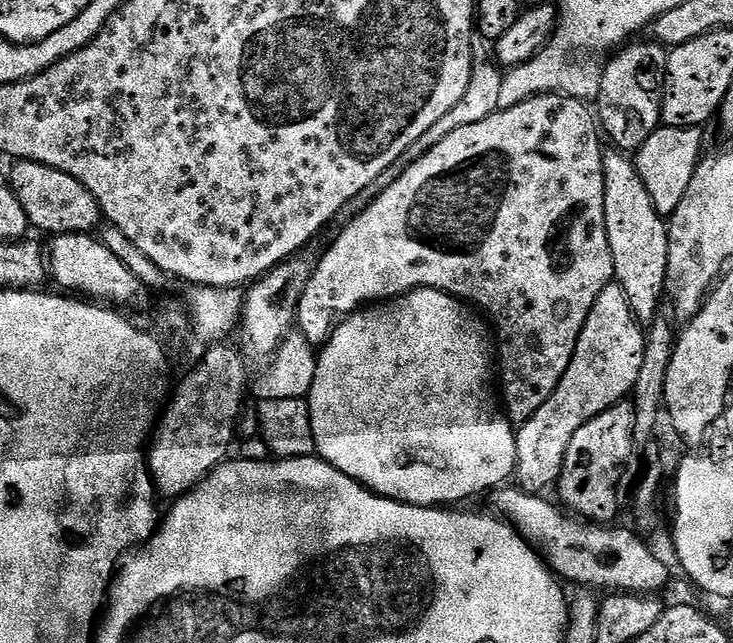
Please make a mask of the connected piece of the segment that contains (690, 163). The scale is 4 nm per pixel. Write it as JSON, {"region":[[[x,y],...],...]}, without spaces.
{"region":[[[661,126],[654,134],[650,134],[650,138],[646,138],[644,145],[635,153],[636,169],[660,216],[671,218],[674,210],[678,210],[678,202],[682,202],[682,194],[686,194],[686,190],[690,186],[690,178],[694,178],[696,167],[700,165],[702,153],[705,151],[705,149],[703,150],[704,136],[702,133],[700,128]]]}

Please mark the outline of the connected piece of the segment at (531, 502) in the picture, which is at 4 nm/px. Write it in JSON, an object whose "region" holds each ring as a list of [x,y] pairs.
{"region":[[[516,486],[501,487],[495,496],[497,508],[495,511],[540,553],[557,577],[563,578],[565,581],[573,580],[576,584],[585,584],[588,587],[585,589],[588,590],[608,588],[604,590],[612,594],[660,594],[660,591],[667,586],[667,566],[635,536],[637,533],[631,527],[629,527],[630,529],[616,528],[617,526],[591,523],[569,514],[559,503],[551,504],[550,501],[544,500],[548,498],[543,495],[525,492]]]}

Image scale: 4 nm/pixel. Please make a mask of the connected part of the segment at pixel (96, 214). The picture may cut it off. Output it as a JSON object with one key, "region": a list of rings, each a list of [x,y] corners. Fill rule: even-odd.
{"region":[[[16,160],[13,163],[10,187],[26,210],[28,223],[40,232],[52,232],[53,237],[68,232],[91,233],[95,224],[102,220],[100,203],[70,174],[33,160]]]}

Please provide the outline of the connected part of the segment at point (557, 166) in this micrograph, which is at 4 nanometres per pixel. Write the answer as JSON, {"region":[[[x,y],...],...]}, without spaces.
{"region":[[[559,94],[532,96],[529,100],[523,100],[518,106],[492,110],[489,116],[446,133],[425,156],[418,157],[365,212],[358,213],[337,234],[336,241],[325,250],[324,257],[318,262],[315,261],[310,278],[306,282],[306,290],[296,307],[298,330],[303,333],[306,342],[314,346],[323,346],[332,336],[336,325],[345,316],[365,306],[393,300],[395,296],[405,296],[415,288],[433,288],[439,292],[449,292],[457,300],[465,301],[469,305],[477,304],[481,308],[479,311],[489,321],[492,319],[496,323],[498,380],[499,383],[500,380],[504,383],[503,407],[513,425],[519,426],[530,422],[530,418],[534,418],[534,414],[538,414],[538,410],[546,406],[558,382],[562,382],[562,374],[566,374],[566,366],[570,366],[574,346],[582,334],[584,323],[594,302],[598,302],[598,294],[602,294],[602,290],[606,290],[606,286],[614,280],[614,258],[610,254],[610,238],[606,234],[606,206],[604,205],[605,149],[600,148],[602,132],[598,127],[597,117],[593,109],[591,112],[588,108],[591,107],[585,101],[575,100],[572,96]]]}

